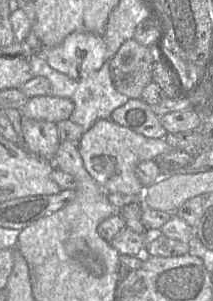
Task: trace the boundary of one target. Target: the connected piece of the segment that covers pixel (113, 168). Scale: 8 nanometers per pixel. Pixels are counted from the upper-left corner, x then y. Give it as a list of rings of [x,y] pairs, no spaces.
[[[99,119],[83,134],[78,143],[78,149],[86,170],[107,193],[121,193],[142,197],[146,188],[136,175],[137,165],[142,161],[155,160],[158,155],[169,152],[173,148],[164,138],[149,138],[115,123],[111,119]]]

